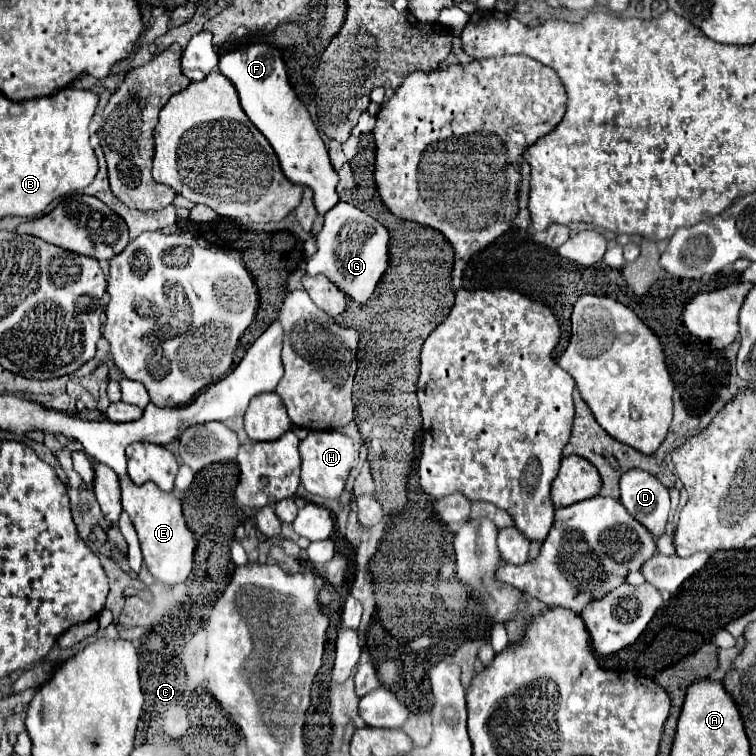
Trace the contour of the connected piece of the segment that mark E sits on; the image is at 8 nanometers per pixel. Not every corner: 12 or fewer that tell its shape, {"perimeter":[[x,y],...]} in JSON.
{"perimeter":[[118,476],[122,508],[144,564],[162,584],[184,582],[196,540],[180,500]]}

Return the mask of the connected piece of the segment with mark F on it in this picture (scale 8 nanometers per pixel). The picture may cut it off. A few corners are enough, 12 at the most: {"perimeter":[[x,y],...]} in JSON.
{"perimeter":[[280,50],[220,56],[284,176],[314,192],[324,216],[338,174]]}

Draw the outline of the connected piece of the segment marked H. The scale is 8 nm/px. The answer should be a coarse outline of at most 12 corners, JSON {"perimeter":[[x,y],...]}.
{"perimeter":[[336,430],[300,442],[302,486],[338,498],[356,460]]}

